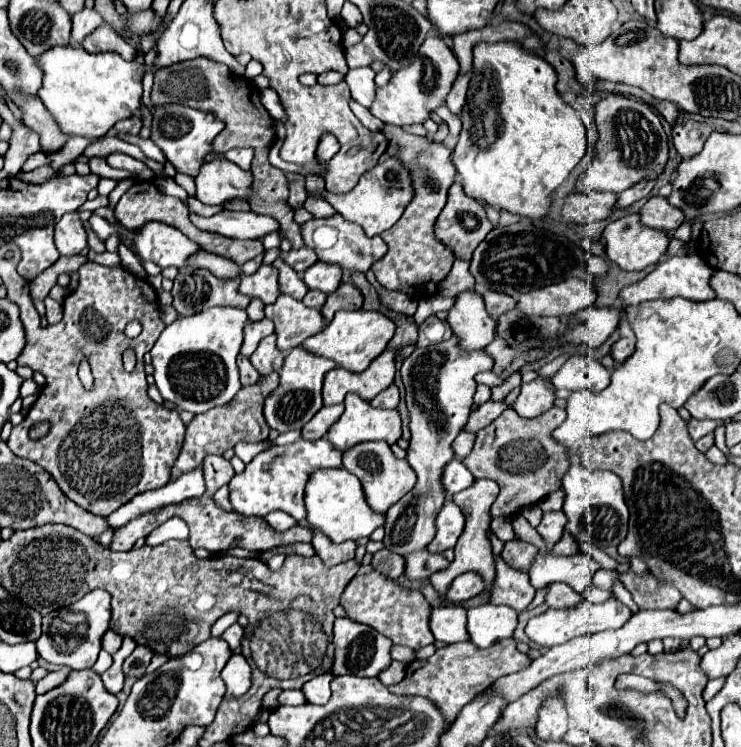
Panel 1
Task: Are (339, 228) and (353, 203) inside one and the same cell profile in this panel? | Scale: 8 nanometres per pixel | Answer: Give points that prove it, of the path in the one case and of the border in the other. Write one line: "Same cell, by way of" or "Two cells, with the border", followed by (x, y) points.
Two cells, with the border (337, 213), (344, 220), (355, 222), (358, 226), (361, 226), (368, 236), (376, 237), (380, 235)

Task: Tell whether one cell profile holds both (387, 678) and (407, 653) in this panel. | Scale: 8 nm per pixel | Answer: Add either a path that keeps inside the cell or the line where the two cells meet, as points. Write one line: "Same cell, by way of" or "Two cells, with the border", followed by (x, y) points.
Two cells, with the border (393, 659), (400, 662), (404, 662), (404, 664), (407, 665)

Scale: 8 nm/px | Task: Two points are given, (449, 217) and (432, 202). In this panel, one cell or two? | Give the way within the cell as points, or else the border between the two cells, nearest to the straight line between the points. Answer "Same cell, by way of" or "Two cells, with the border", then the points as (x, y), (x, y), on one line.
Two cells, with the border (455, 259), (452, 251), (446, 248), (434, 236), (434, 226), (440, 212), (446, 205), (450, 186), (457, 181)

